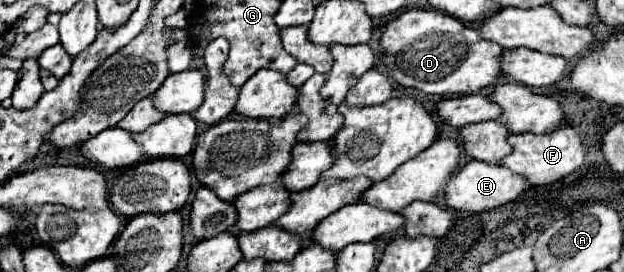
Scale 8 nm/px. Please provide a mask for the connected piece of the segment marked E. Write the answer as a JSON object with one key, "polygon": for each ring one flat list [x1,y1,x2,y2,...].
{"polygon":[[468,161,462,169,454,173,446,187,446,203,452,209,468,211,468,213,482,213,482,211,492,211,496,207,502,207,514,199,520,197,528,187,528,179,522,175,512,173,508,167,500,163,484,163,484,161]]}

